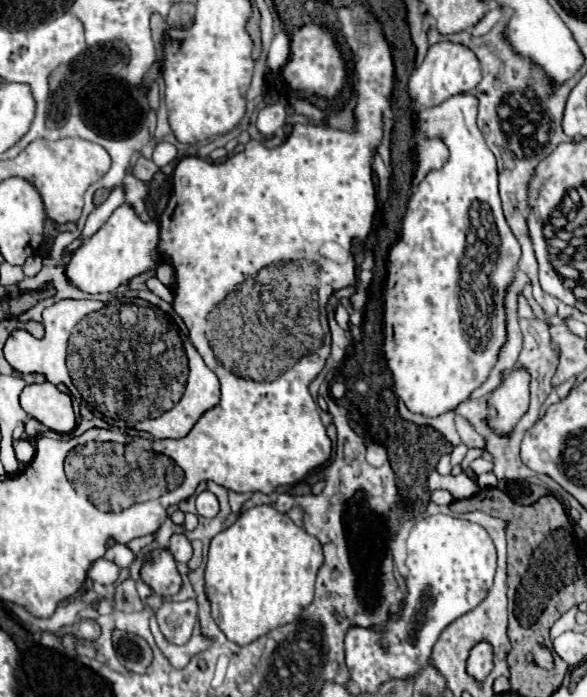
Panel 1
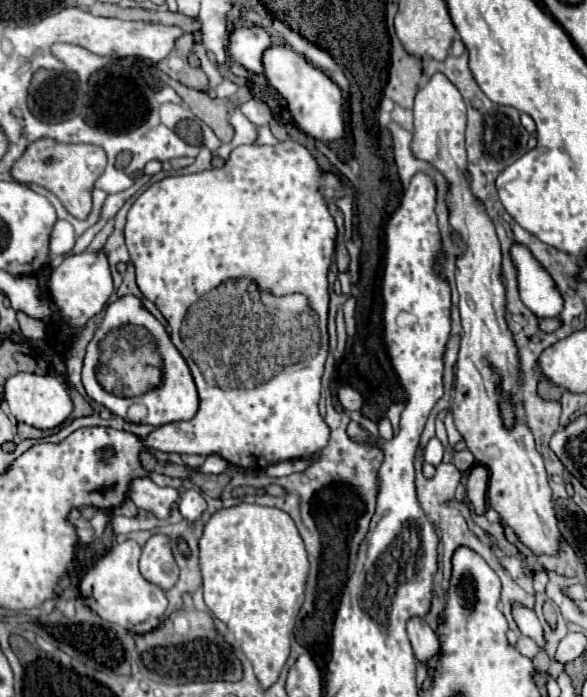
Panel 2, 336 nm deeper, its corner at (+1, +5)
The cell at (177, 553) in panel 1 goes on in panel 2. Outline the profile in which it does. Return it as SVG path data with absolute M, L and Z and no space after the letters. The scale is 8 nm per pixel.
M161 534L151 536L143 546L143 554L139 560L139 570L147 582L159 586L163 592L171 590L179 578L179 568L173 560L169 540Z

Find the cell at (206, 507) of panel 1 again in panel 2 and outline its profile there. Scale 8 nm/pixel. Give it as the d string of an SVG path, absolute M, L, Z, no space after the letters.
M185 490L185 492L181 494L177 506L179 506L181 516L183 516L189 524L193 524L193 522L195 522L197 518L201 518L201 514L205 512L207 502L205 502L205 498L201 496L199 490Z

